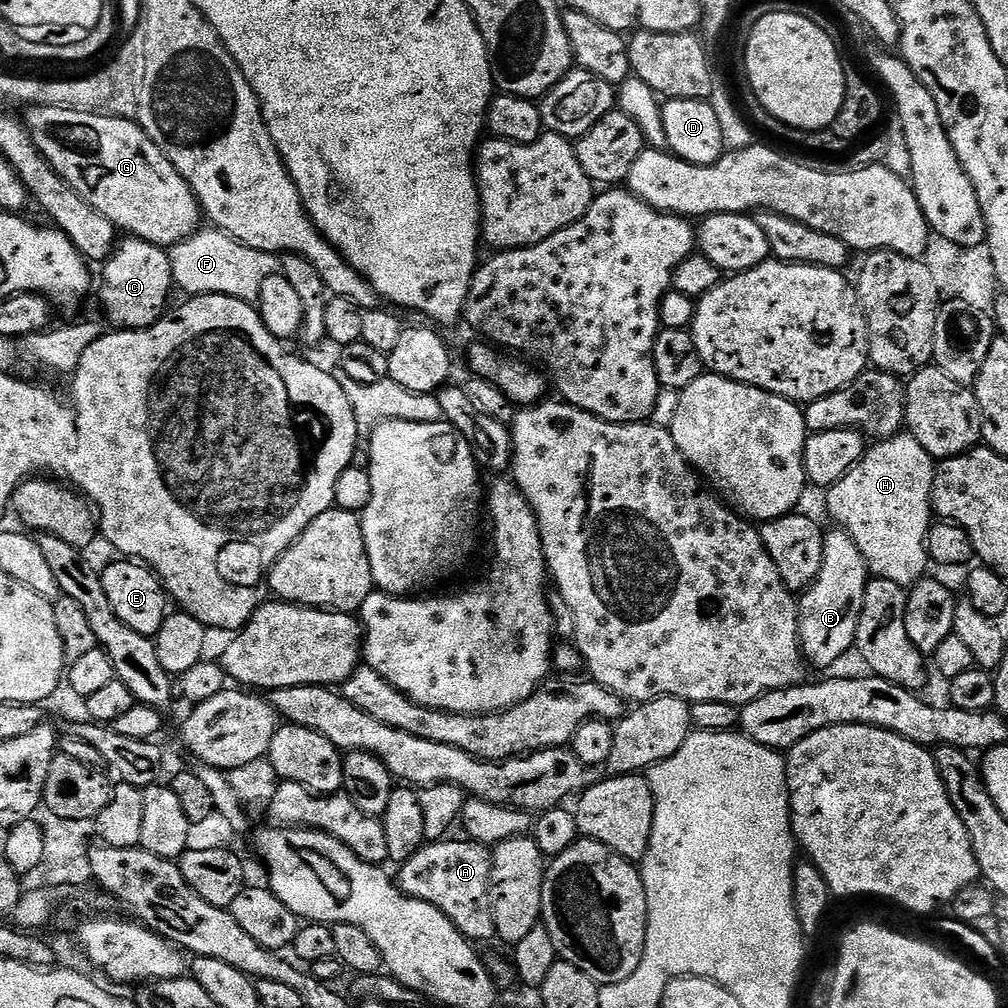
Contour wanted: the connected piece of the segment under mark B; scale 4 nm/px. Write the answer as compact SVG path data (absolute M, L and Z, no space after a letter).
M839 526L833 529L833 532L824 532L822 570L818 570L818 578L804 589L798 600L800 651L813 669L822 670L828 670L842 654L854 648L858 622L866 598L866 586L870 579L862 550L854 546L854 538L850 538L850 534Z

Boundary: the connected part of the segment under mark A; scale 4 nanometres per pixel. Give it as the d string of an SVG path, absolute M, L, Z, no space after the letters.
M445 838L435 842L425 843L423 848L412 855L406 863L399 865L398 883L403 892L410 898L418 898L422 902L430 902L454 926L469 942L476 940L497 939L496 927L494 926L494 914L492 913L492 854L489 845L478 844L472 839L461 838L462 840L452 840Z

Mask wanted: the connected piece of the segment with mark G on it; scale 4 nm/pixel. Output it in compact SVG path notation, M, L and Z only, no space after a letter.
M29 107L27 112L26 127L42 158L46 158L46 162L54 166L57 174L70 186L74 186L76 193L90 202L90 206L94 206L98 214L106 214L106 218L110 218L110 222L121 233L137 236L168 250L194 235L201 227L200 204L186 178L182 178L182 174L174 170L166 154L162 154L162 150L144 133L135 119L46 107Z

